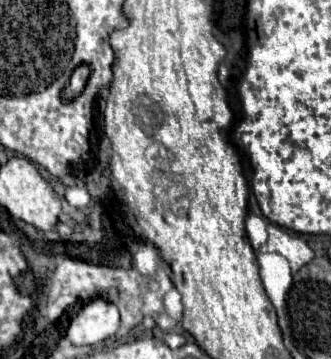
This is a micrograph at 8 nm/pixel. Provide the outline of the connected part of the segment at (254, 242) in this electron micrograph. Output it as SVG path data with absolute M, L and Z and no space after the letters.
M247 212L247 218L245 218L245 228L247 228L247 236L249 236L249 242L255 250L259 250L259 246L267 240L267 222L255 214L255 212Z

